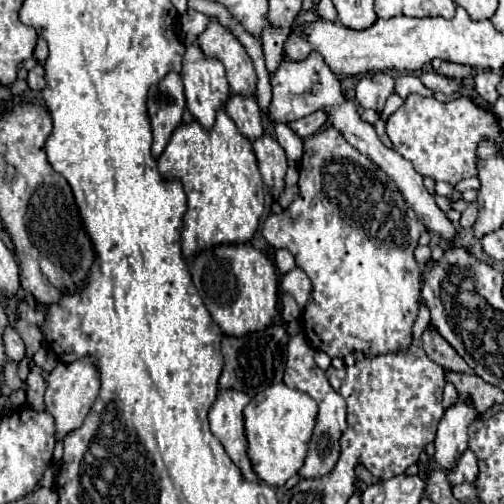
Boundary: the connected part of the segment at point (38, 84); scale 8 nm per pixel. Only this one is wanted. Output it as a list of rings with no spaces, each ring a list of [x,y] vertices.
[[[37,64],[37,66],[33,66],[31,70],[29,70],[29,76],[27,76],[27,84],[29,84],[29,88],[31,90],[43,90],[43,86],[45,86],[45,78],[43,78],[43,74],[45,74],[45,70],[43,70],[43,66],[41,64]]]

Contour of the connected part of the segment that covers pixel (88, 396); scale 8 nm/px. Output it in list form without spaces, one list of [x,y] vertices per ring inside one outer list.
[[[83,358],[81,362],[75,364],[55,366],[55,370],[47,378],[47,392],[45,392],[45,410],[55,418],[55,440],[63,442],[69,432],[77,430],[83,424],[97,394],[99,394],[99,378],[91,358]]]

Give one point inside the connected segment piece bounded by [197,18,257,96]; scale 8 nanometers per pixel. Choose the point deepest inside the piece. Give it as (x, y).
(217, 40)

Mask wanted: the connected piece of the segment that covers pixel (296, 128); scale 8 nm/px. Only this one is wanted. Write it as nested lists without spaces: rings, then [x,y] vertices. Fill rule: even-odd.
[[[319,110],[319,112],[313,112],[301,120],[295,120],[295,122],[287,122],[287,126],[301,138],[307,138],[311,134],[315,134],[319,128],[323,128],[323,124],[327,122],[325,118],[325,112]]]

